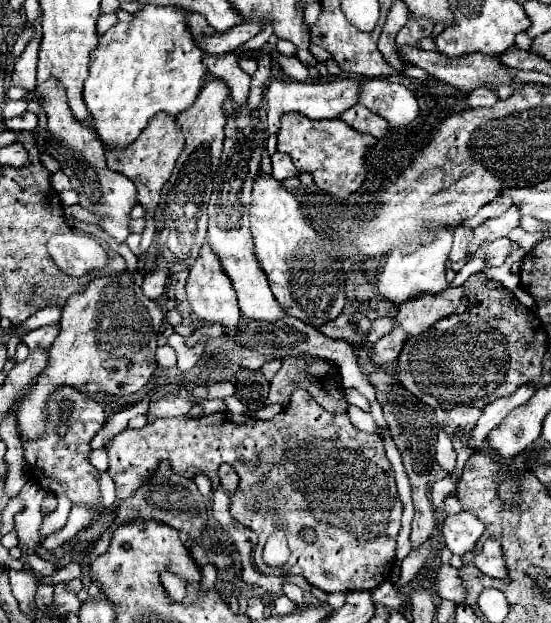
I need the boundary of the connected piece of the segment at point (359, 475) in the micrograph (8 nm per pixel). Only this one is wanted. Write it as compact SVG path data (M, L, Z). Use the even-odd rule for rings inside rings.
M295 390L291 394L289 406L267 422L251 416L235 416L231 412L221 412L201 418L191 418L191 416L157 418L155 422L139 430L137 428L121 430L105 444L105 450L109 456L107 474L115 480L117 498L131 496L131 492L135 492L135 488L143 482L143 476L147 476L147 472L153 472L157 468L159 460L169 460L173 470L185 478L193 478L197 472L207 474L213 480L213 488L219 484L217 476L219 464L223 462L231 464L241 476L241 486L231 500L231 516L237 522L239 522L239 502L247 502L251 498L251 492L257 492L259 486L275 488L275 492L279 492L279 500L275 500L275 504L283 506L271 508L273 510L271 514L269 512L265 512L263 516L253 514L247 520L247 528L251 528L259 536L257 546L253 550L253 558L261 574L299 574L311 586L327 594L371 590L377 588L377 584L381 584L383 580L389 580L391 576L395 560L395 538L401 530L403 502L399 500L395 490L395 478L383 448L383 440L377 434L357 430L347 414L331 414L325 408L319 408L313 396L305 390ZM257 452L263 454L261 464L255 456ZM277 528L283 528L291 550L289 562L279 570L267 568L265 562L261 560L261 550L267 538ZM305 528L311 528L315 532L315 542L305 540L303 536Z

